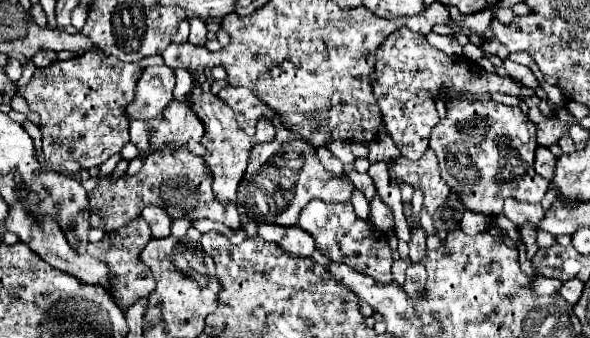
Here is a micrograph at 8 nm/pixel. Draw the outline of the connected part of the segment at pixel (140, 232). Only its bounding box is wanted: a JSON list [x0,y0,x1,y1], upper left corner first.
[87,216,155,310]

